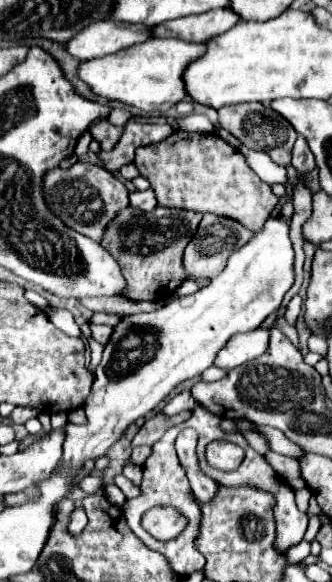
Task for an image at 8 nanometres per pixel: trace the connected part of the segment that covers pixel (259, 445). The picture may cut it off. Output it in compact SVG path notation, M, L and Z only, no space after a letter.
M248 431L248 433L240 433L256 451L260 451L262 455L268 451L268 445L266 445L266 441L264 441L264 437L260 435L260 433L256 433L256 431Z

